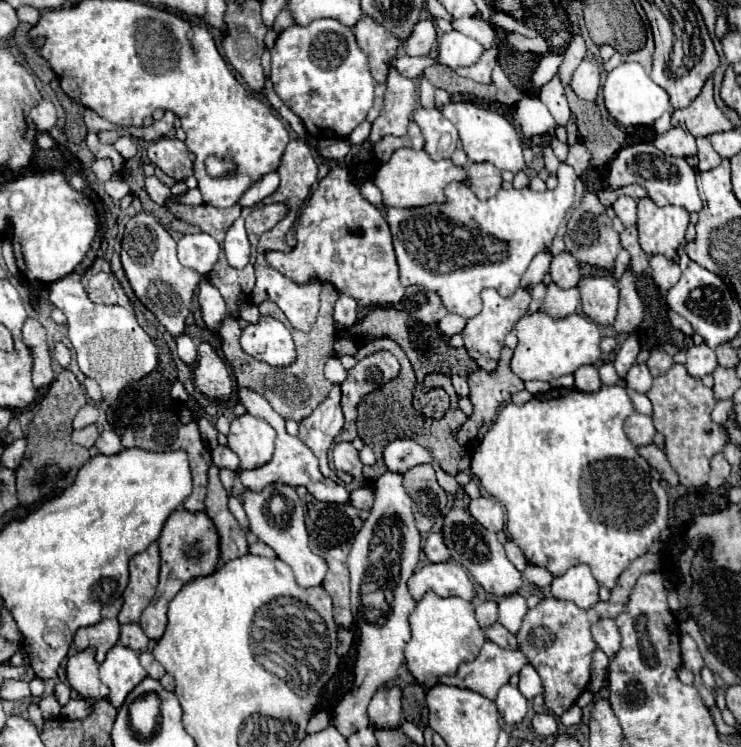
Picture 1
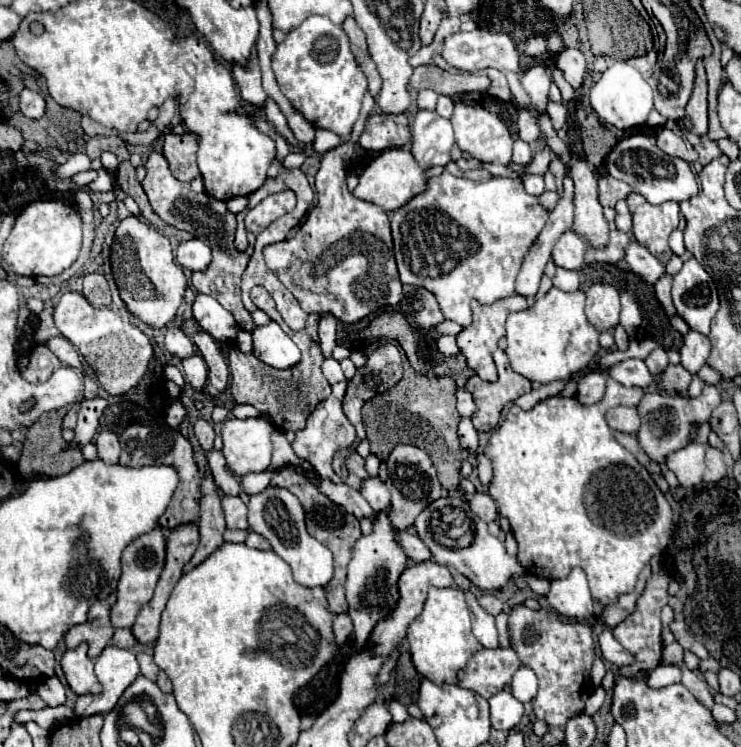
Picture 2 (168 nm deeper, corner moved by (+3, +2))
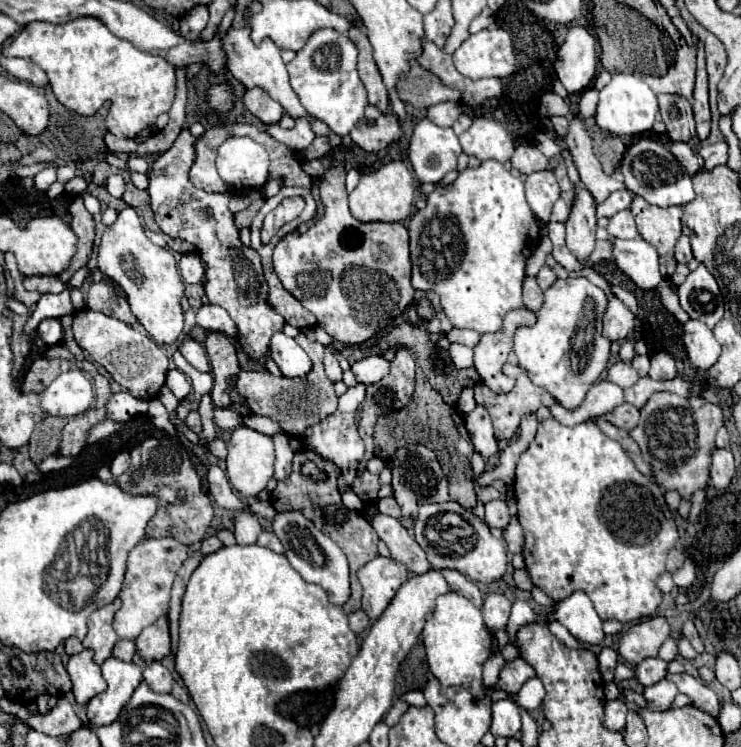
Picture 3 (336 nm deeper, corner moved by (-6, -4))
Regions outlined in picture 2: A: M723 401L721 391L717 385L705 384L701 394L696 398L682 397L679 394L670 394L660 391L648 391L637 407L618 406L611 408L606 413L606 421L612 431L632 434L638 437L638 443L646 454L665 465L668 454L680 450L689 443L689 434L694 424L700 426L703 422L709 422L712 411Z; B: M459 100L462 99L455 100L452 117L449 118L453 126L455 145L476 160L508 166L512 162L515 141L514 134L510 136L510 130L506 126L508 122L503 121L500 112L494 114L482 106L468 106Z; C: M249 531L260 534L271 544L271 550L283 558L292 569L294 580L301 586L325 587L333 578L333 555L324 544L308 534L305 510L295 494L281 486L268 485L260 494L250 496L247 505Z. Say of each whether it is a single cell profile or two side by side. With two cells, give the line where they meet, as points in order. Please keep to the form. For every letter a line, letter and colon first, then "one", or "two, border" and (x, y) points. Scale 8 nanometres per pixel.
A: two, border (637, 407), (640, 425), (635, 435)
B: one
C: one

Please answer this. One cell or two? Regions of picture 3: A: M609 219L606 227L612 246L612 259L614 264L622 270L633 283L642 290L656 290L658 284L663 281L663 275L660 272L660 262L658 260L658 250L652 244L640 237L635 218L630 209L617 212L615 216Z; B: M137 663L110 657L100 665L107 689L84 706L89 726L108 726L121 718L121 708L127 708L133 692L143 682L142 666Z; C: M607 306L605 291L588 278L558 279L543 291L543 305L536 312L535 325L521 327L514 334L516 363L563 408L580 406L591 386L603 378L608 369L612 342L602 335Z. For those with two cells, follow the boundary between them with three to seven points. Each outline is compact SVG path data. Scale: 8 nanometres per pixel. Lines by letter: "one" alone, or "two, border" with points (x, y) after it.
A: two, border (611, 237), (625, 238), (639, 237)
B: one
C: one

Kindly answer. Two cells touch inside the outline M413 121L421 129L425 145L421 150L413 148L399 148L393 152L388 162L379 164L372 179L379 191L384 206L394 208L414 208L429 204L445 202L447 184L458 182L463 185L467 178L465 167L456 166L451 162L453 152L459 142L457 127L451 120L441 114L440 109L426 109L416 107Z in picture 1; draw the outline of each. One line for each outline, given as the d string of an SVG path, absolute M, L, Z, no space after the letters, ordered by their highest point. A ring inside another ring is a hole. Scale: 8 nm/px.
M416 107L413 121L421 129L425 145L422 150L433 160L451 159L459 142L457 127L441 114L440 109Z
M399 148L393 152L388 162L379 164L372 179L379 191L384 206L394 208L414 208L445 202L447 184L458 182L463 185L467 178L465 167L456 166L451 159L433 160L425 150Z

